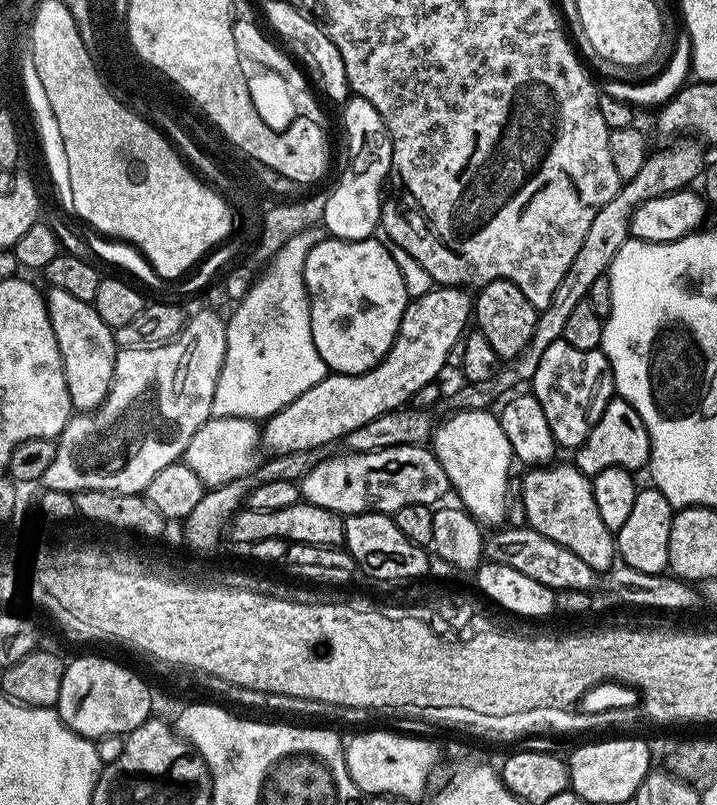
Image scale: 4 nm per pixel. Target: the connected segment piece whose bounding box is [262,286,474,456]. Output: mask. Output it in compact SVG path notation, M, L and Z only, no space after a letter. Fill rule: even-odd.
M433 286L428 292L415 297L409 303L408 309L402 314L400 329L390 350L384 355L384 361L376 367L366 370L357 376L342 376L329 374L318 386L310 386L306 394L298 394L294 402L269 416L262 424L262 444L269 453L277 456L298 454L299 452L316 452L323 444L343 441L358 426L366 426L366 422L374 422L382 414L395 408L405 407L411 397L418 393L422 386L433 383L440 371L445 371L447 355L454 344L462 339L470 321L474 316L474 296L466 288L449 288Z

